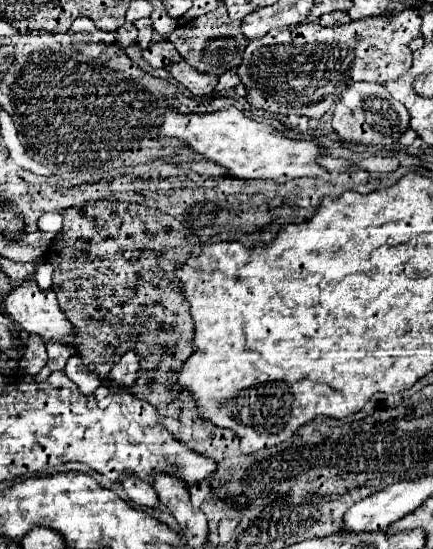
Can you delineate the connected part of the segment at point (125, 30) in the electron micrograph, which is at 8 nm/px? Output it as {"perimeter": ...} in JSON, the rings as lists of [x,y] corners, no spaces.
{"perimeter":[[[125,22],[115,34],[117,34],[117,44],[127,48],[131,44],[131,22]]]}

